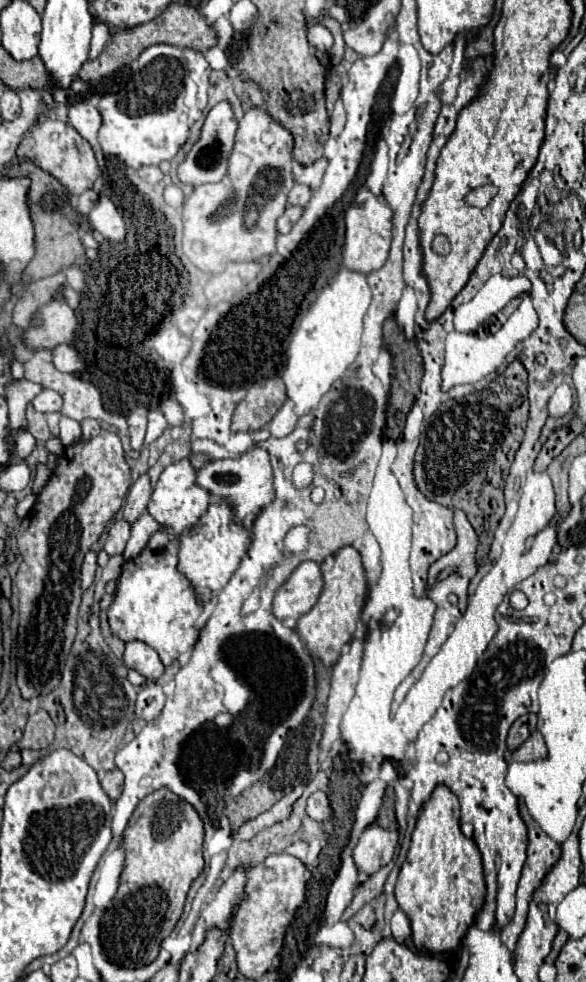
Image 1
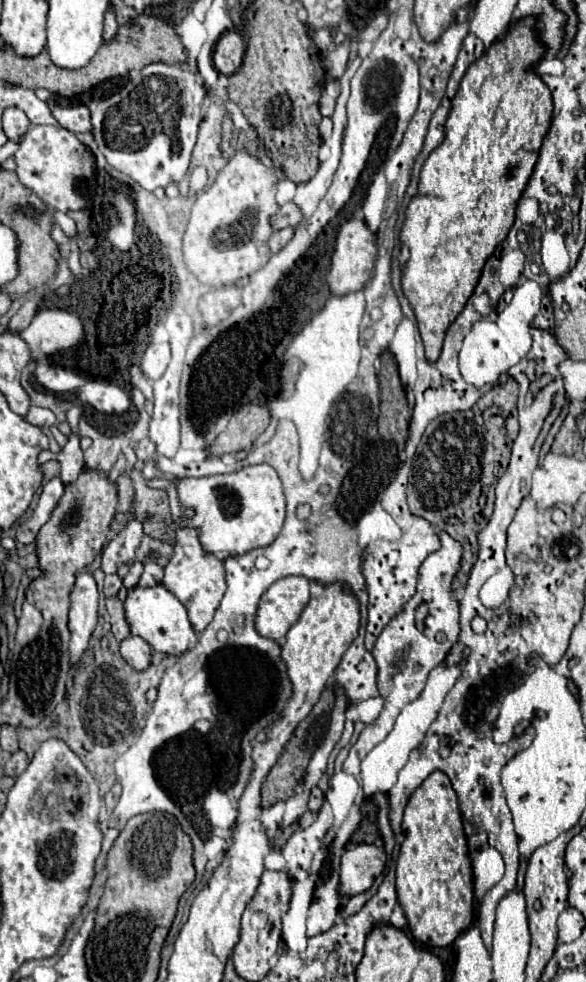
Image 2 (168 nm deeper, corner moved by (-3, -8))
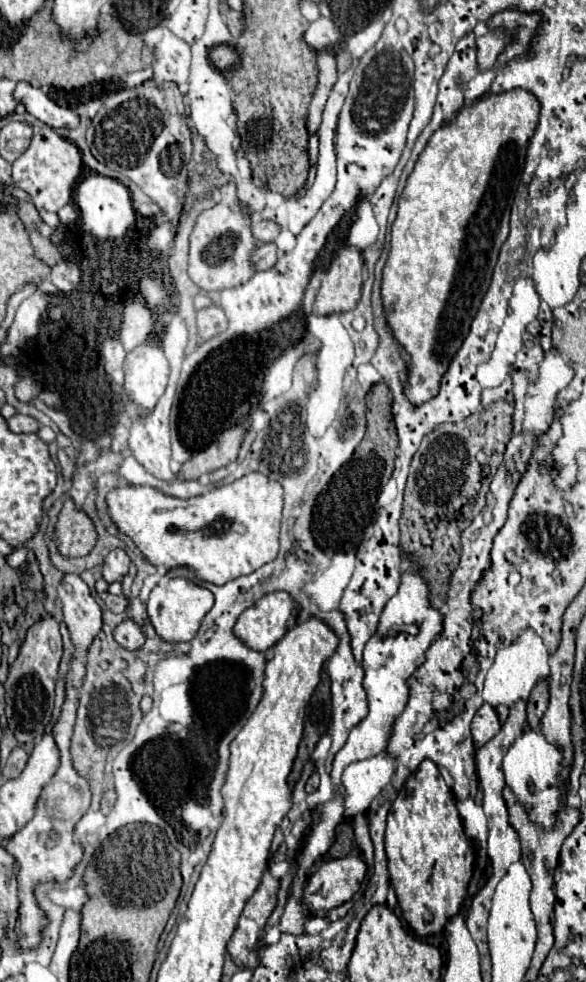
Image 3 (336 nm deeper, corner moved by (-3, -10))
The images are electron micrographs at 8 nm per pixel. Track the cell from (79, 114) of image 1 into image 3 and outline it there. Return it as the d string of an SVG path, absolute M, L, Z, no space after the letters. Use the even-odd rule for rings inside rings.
M19 82L15 88L15 98L25 104L27 112L41 122L45 122L51 128L63 130L63 128L77 128L79 126L79 114L71 108L57 106L43 90L33 88L27 82Z

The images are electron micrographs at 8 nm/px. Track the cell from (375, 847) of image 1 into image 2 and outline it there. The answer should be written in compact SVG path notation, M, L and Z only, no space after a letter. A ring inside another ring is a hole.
M355 844L349 846L341 856L341 876L339 876L339 894L355 896L371 888L373 880L385 868L385 852L373 844Z

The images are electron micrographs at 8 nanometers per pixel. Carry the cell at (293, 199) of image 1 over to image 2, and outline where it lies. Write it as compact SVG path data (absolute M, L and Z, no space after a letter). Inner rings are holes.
M287 202L279 208L279 212L275 216L271 216L271 226L273 230L281 230L287 226L297 226L301 222L301 212L293 202Z

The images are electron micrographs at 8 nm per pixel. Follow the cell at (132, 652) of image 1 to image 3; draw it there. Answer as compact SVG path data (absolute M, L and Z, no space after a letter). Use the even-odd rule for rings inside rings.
M127 618L115 628L115 640L119 646L123 646L127 650L139 650L145 642L145 636L143 636L141 628L131 618Z

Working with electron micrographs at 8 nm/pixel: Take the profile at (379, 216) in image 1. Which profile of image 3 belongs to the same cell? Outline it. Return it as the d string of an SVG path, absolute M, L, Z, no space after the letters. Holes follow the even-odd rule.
M345 244L333 258L327 276L315 296L315 314L333 314L353 310L361 298L363 288L363 256L361 252Z

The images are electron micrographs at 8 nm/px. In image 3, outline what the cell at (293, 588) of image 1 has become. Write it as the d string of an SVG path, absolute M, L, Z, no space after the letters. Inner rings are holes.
M277 590L265 594L255 602L255 606L247 608L237 624L235 634L253 650L265 652L267 648L275 646L279 638L287 632L287 624L297 612L297 602L291 598L289 592Z

